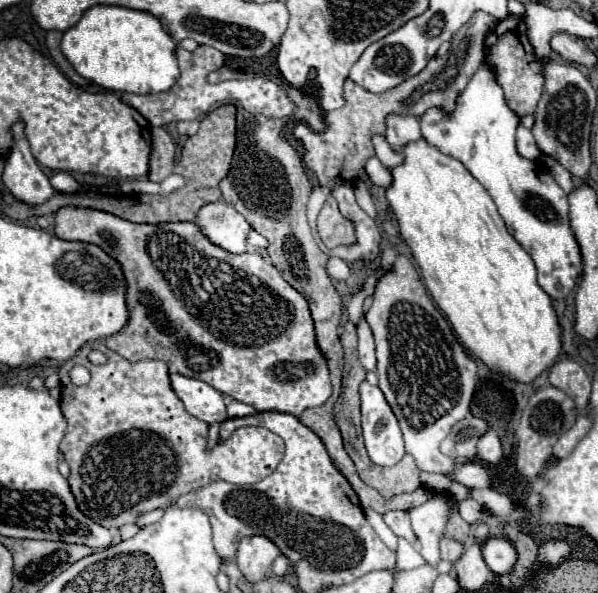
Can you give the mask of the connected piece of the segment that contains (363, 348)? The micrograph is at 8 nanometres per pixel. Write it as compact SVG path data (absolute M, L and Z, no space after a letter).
M366 298L364 300L364 306L362 306L362 318L360 318L360 322L356 324L356 328L358 328L358 354L360 354L360 362L362 362L362 366L366 368L366 370L376 370L376 356L374 356L374 338L372 338L372 330L370 330L370 326L368 326L368 322L366 322L366 318L364 318L364 314L368 312L368 308L370 308L370 304L372 304L372 300L370 298Z

